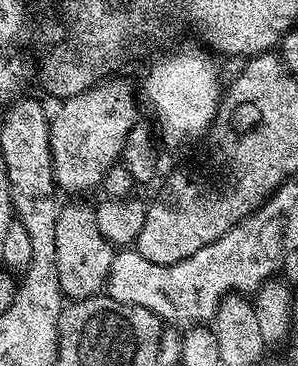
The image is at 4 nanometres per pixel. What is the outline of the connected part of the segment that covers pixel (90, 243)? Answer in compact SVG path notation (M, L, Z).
M66 205L58 210L56 219L56 275L60 275L62 296L66 299L81 299L93 297L103 292L108 271L112 265L116 249L110 242L100 235L100 227L96 225L95 206L91 205Z

